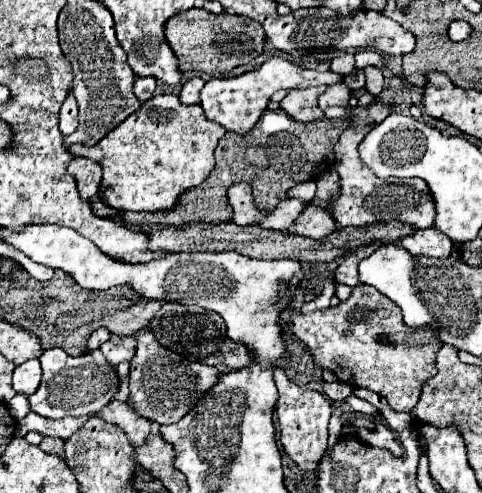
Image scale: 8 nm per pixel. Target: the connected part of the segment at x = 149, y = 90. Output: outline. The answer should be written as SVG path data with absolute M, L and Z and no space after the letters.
M137 77L137 79L135 79L133 93L137 95L137 99L139 99L141 103L145 103L147 99L153 97L155 87L157 87L157 79L155 79L155 77Z

